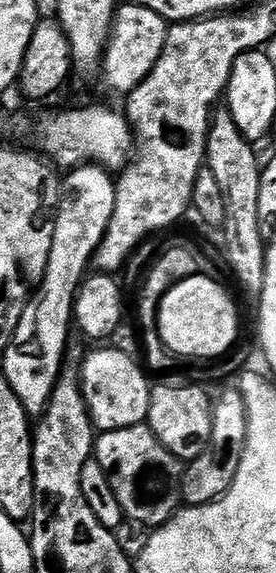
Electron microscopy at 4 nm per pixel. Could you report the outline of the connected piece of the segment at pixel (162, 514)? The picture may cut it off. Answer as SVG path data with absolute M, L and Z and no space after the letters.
M149 425L100 431L95 438L95 460L107 472L130 523L138 522L148 528L165 526L182 509L186 463L163 448Z

